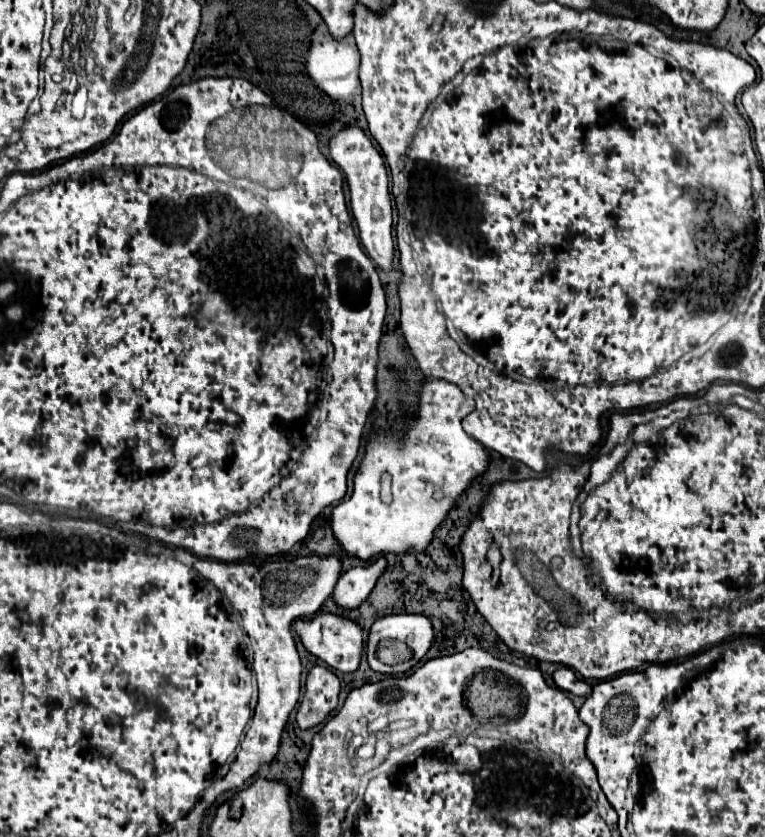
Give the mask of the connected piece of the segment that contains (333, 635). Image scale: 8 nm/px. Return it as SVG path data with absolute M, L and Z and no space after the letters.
M319 614L313 620L297 620L295 630L303 640L303 646L317 658L321 658L329 668L339 672L355 672L361 664L363 654L363 634L361 628L349 618L335 614Z

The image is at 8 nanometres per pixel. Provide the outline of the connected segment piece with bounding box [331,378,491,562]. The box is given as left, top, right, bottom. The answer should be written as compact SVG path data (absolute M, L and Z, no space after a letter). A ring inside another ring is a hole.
M425 378L419 388L419 402L413 412L413 422L409 424L407 432L389 432L389 430L377 430L367 434L365 442L365 456L359 464L359 470L353 478L353 494L347 504L337 504L331 510L331 530L341 546L341 550L351 556L359 558L363 562L369 562L371 558L381 558L387 554L409 554L409 552L425 552L427 546L433 540L435 528L441 524L449 511L459 500L459 496L471 486L475 478L485 474L489 466L489 452L487 448L471 438L463 428L461 420L473 412L473 402L463 396L463 392L439 378ZM389 472L393 478L393 500L389 504L379 500L379 480L381 474ZM433 486L443 486L445 498L441 502L433 500Z

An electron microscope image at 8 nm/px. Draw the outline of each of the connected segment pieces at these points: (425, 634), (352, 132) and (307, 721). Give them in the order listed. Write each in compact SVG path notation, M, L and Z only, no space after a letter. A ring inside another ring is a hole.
M423 614L385 616L385 618L379 618L371 626L369 642L367 642L367 662L369 662L371 670L387 674L387 676L405 674L429 652L429 648L433 646L433 640L435 640L435 630L433 630L429 618L425 618ZM381 640L405 642L415 652L415 658L407 660L403 664L395 664L395 666L387 666L387 664L379 662L375 652L377 652L377 644Z
M347 126L331 138L329 154L331 160L347 176L347 184L351 190L351 210L369 258L375 260L385 272L391 272L393 252L395 252L391 236L391 194L389 194L387 168L381 152L373 146L371 138L359 126Z
M315 666L307 676L305 696L297 710L297 724L301 730L321 724L339 702L341 682L325 666Z

